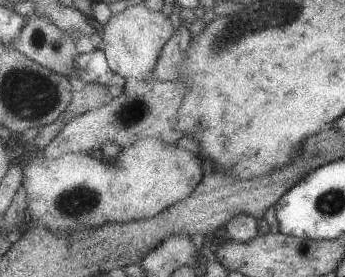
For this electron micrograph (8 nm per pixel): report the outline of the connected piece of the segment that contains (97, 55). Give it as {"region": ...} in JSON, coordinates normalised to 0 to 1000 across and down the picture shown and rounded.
{"region":[[[296,173],[232,195],[220,213],[226,213],[220,235],[226,235],[226,256],[232,256],[226,278],[232,278],[229,296],[235,303],[278,300],[348,314],[365,307],[365,278],[319,249],[307,188]]]}

